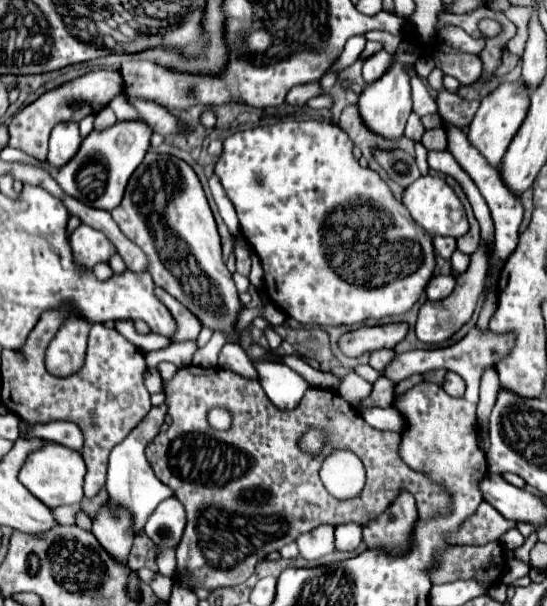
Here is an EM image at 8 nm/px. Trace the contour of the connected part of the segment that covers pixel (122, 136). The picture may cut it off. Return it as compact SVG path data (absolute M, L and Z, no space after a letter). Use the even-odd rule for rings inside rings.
M115 123L111 129L107 131L101 131L101 133L89 133L83 143L81 143L81 149L79 149L79 155L75 155L75 159L71 159L71 163L67 163L67 167L63 167L63 171L51 171L53 179L61 185L61 189L65 193L69 193L71 197L79 199L81 203L89 205L89 207L95 207L95 209L105 209L105 211L113 211L121 199L123 199L123 191L125 191L125 185L129 181L129 177L133 175L133 171L139 167L141 159L145 157L147 149L149 149L149 137L151 137L153 129L147 125L147 123ZM89 163L101 163L107 171L107 181L105 181L105 187L103 187L103 195L99 195L97 199L87 199L79 187L77 187L77 173L89 165Z

